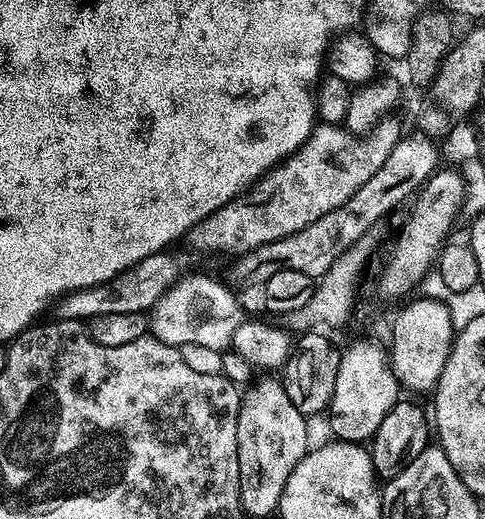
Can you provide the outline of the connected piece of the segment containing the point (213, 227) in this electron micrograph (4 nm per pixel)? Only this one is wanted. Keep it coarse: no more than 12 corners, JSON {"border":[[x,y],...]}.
{"border":[[321,123],[187,236],[240,257],[339,209],[399,142]]}

